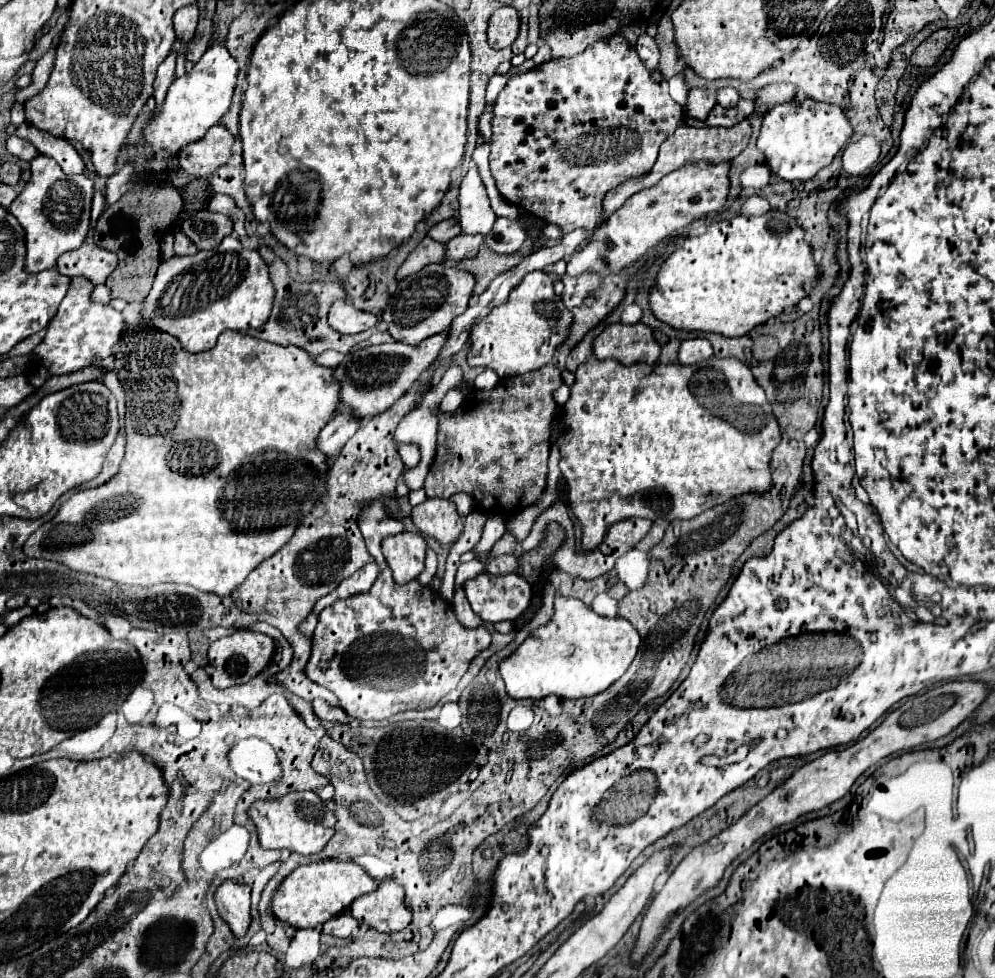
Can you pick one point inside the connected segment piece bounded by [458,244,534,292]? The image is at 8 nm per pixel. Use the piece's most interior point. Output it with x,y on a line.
487,265

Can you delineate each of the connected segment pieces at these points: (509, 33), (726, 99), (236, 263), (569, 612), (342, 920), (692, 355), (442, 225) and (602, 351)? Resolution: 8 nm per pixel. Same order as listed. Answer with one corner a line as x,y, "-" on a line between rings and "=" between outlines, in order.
502,6
498,8
490,22
488,22
488,44
494,50
504,50
508,48
520,30
520,18
518,12
512,6
=
722,88
718,90
718,104
724,108
736,108
740,100
740,94
734,88
=
228,236
214,250
198,250
194,256
174,254
170,260
162,262
158,268
158,274
154,278
152,290
142,304
136,326
140,326
140,328
150,326
152,330
166,332
166,334
178,338
186,352
196,354
196,352
212,350
216,346
218,336
224,330
246,332
246,330
256,330
260,326
264,326
266,318
270,316
272,300
274,300
274,288
268,278
268,266
260,258
260,254
256,250
242,248
242,244
238,240
=
556,598
552,622
538,628
530,638
526,638
518,650
500,662
500,674
506,682
510,698
546,698
556,694
560,698
588,698
608,690
630,666
640,646
640,636
636,628
624,618
604,618
598,616
590,606
576,598
=
340,914
338,918
332,918
322,926
324,934
332,934
338,938
352,938
354,932
360,928
358,920
352,918
352,914
=
694,338
694,340
684,340
678,352
678,362
680,364
698,364
706,358
712,356
712,346
706,338
=
452,216
452,218
448,218
448,220
442,220
442,222
438,222
436,226
432,226
430,228
430,232
428,232
428,236
432,238
432,240
436,240
436,242
450,242
454,236
458,236
462,232
462,228
460,228
460,224
458,224
458,216
=
610,324
594,340
594,356
600,360
612,358
622,364
656,364
660,358
662,346
652,334
652,328
646,324

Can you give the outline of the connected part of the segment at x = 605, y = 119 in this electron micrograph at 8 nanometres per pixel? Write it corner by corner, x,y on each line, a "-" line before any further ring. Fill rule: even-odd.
612,36
608,42
594,42
586,52
570,56
570,58
558,58
558,60
550,60
544,62
536,68
532,68
530,72
522,74
522,76
514,76
508,80
508,84
504,86
504,90
498,94
496,100
496,108
494,108
494,120
492,120
492,152
490,152
490,172
496,180
496,188
498,192
516,206
522,206
524,210
532,212
536,218
540,218
542,222
548,224
558,224
562,226
566,232
576,230
576,228
586,228
586,230
594,230
594,224
602,212
602,200
606,196
608,190
612,190
614,186
630,180
630,178
638,178
642,174
650,172
650,166
654,166
656,156
658,156
658,148
660,144
674,134
674,130
680,126
682,122
682,106
678,106
678,102
674,102
668,94
668,82
664,80
664,76
660,74
660,70
646,70
644,64
640,62
636,50
622,38
622,36

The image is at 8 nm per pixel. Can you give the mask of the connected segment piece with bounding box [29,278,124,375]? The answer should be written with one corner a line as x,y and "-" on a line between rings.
72,278
68,292
58,308
58,314
52,318
50,326
46,328
46,335
42,342
32,351
33,358
29,364
40,367
43,365
51,375
72,374
86,366
92,366
94,360
106,360
114,356
118,346
118,336
122,336
124,320
122,314
116,312
108,304
94,304
90,294
94,290
92,282
86,278

